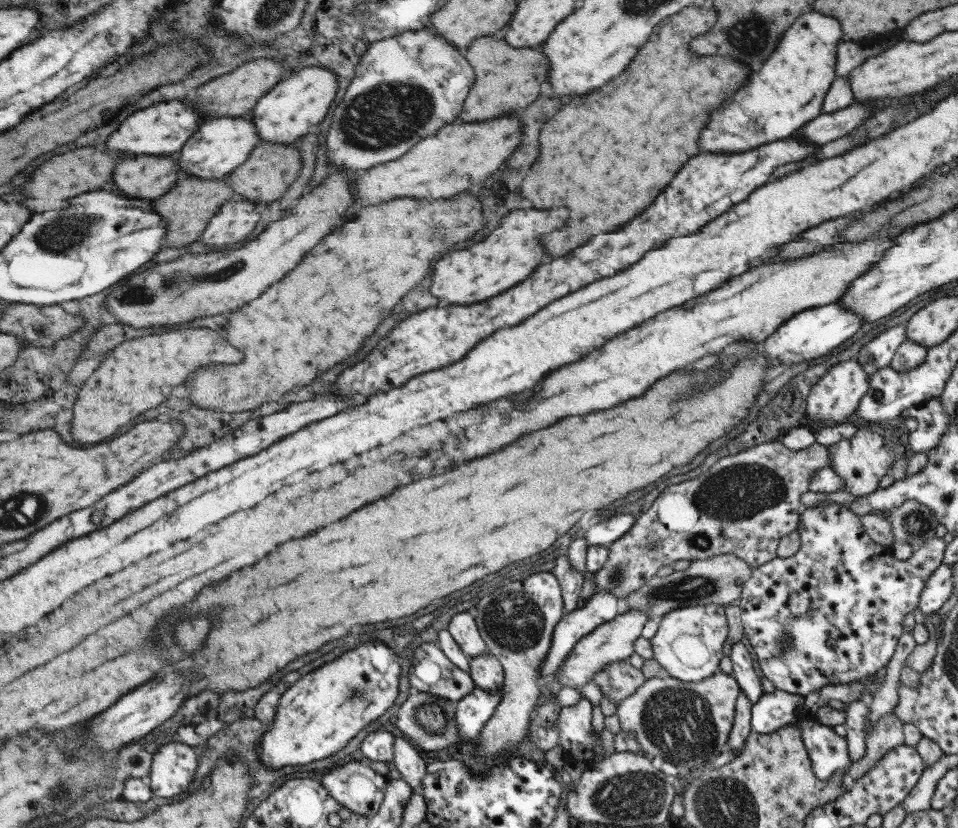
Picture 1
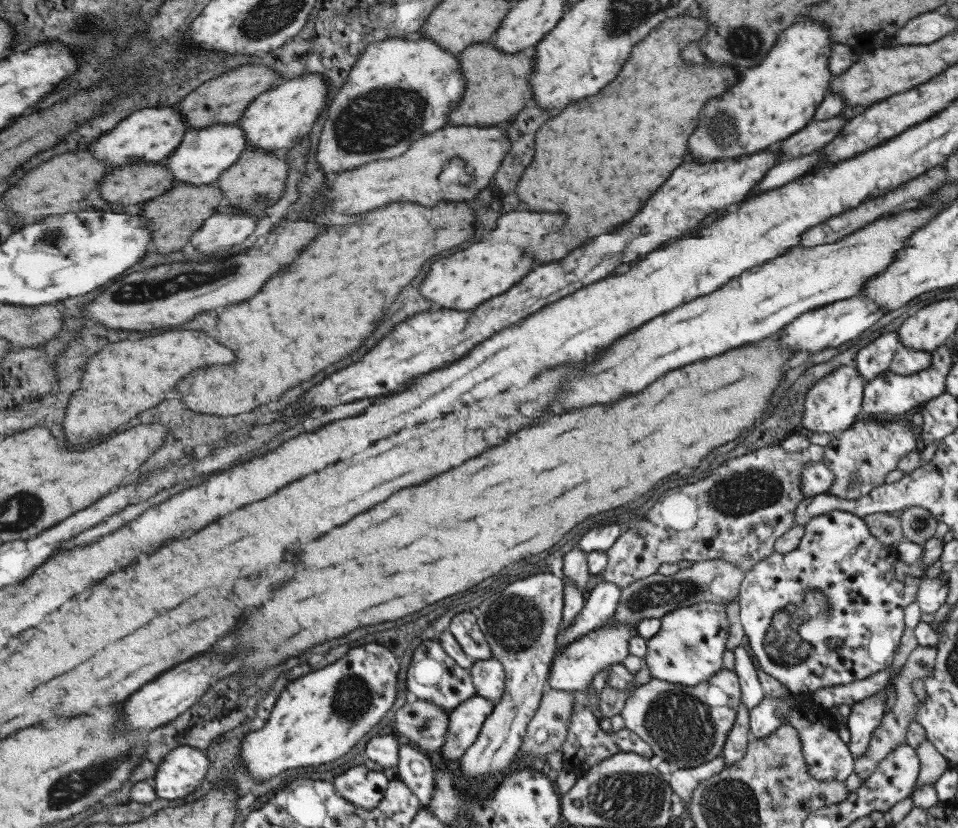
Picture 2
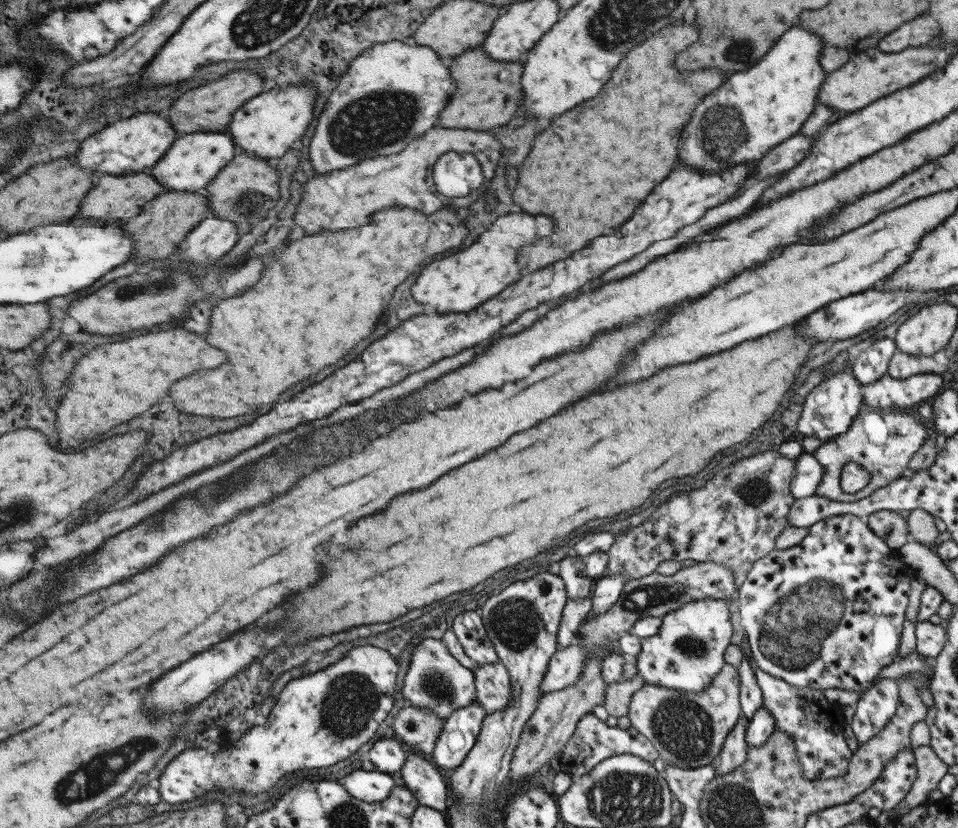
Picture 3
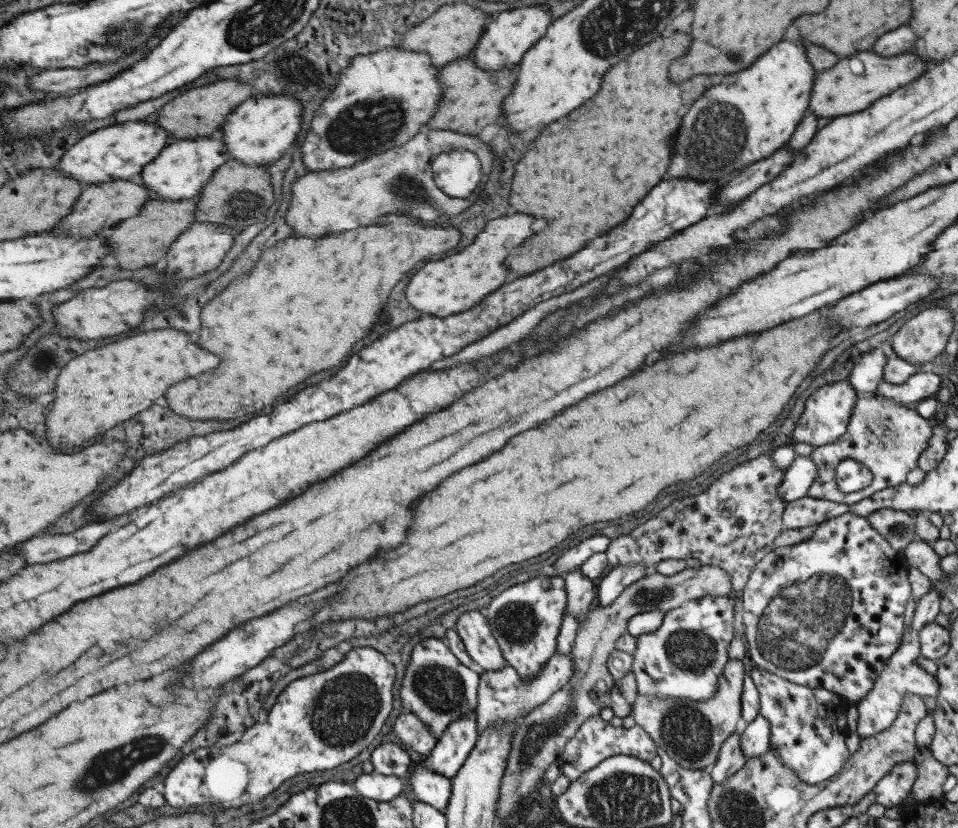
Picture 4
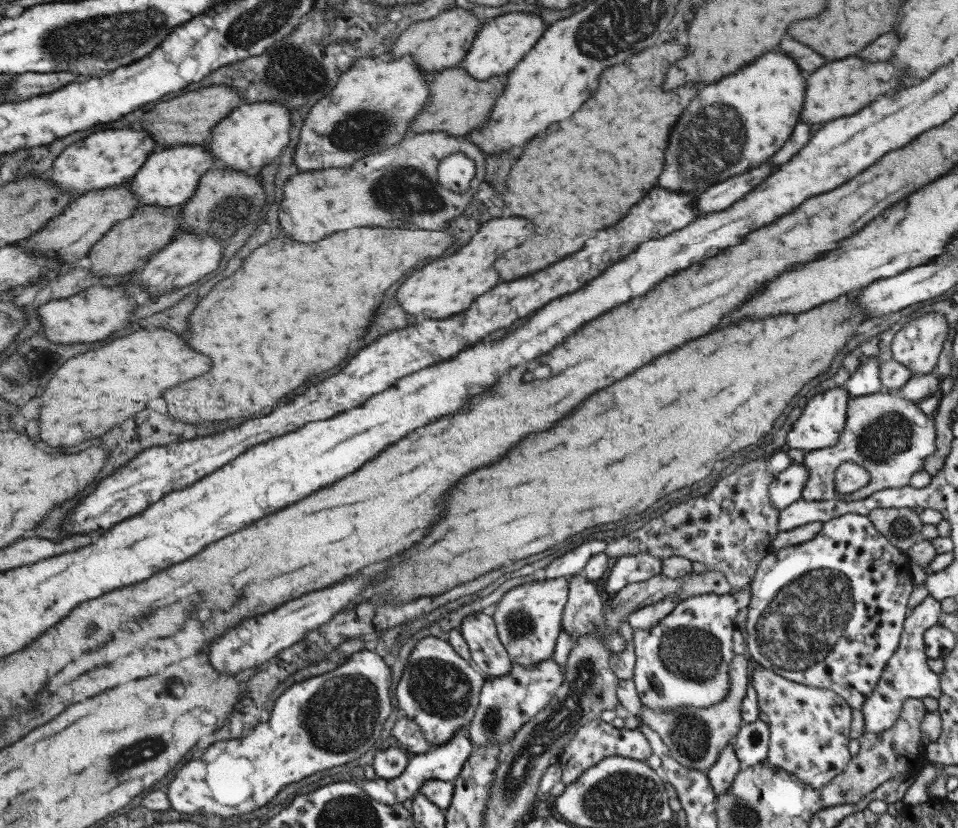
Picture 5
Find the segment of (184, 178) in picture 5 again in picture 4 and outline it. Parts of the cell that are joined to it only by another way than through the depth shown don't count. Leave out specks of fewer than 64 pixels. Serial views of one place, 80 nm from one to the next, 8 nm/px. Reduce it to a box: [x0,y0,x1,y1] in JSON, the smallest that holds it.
[139,135,227,201]

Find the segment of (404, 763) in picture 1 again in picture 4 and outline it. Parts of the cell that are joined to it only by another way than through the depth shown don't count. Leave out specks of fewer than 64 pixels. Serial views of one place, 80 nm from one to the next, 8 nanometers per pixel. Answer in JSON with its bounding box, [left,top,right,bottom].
[408,767,450,812]

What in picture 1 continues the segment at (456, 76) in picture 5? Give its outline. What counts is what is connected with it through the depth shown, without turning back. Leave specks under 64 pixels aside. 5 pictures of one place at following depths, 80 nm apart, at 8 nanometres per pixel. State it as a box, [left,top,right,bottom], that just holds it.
[459,35,549,123]

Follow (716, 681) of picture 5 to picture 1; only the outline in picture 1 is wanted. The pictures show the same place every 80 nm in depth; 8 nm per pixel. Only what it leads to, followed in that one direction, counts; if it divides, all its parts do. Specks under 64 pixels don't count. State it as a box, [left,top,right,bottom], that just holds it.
[648,605,727,682]

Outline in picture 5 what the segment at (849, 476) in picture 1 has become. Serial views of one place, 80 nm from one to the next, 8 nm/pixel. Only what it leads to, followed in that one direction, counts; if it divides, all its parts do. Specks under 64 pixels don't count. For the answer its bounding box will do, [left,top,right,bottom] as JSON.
[801,390,935,501]

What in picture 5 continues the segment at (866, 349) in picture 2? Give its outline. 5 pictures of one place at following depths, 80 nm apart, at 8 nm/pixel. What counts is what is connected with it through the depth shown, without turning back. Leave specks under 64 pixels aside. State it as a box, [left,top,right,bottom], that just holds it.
[844,355,883,398]

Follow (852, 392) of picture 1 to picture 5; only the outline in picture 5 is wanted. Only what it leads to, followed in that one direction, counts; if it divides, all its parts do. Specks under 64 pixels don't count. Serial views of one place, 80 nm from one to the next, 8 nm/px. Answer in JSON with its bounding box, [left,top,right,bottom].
[784,386,850,451]

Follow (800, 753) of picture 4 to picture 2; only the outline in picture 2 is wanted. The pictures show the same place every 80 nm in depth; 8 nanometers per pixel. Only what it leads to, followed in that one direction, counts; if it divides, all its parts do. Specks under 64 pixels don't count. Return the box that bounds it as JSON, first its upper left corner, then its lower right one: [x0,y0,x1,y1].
[756,669,853,782]

